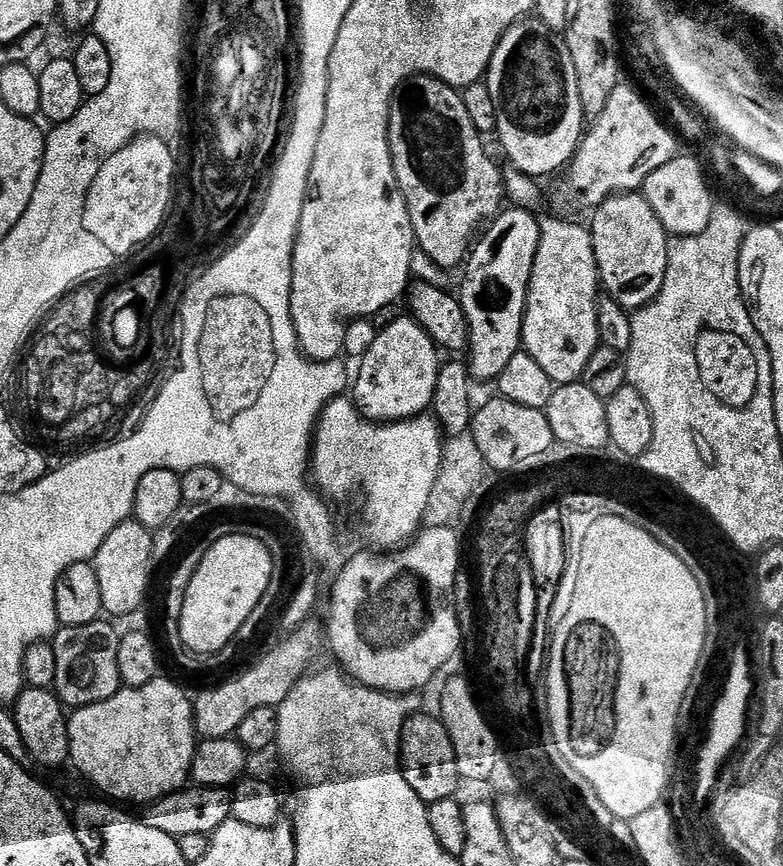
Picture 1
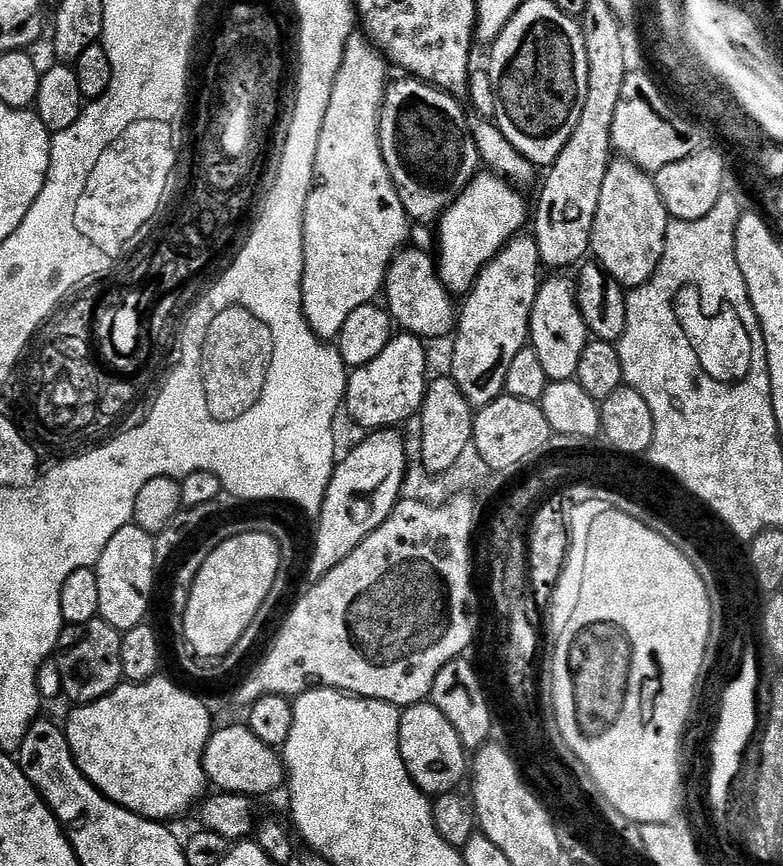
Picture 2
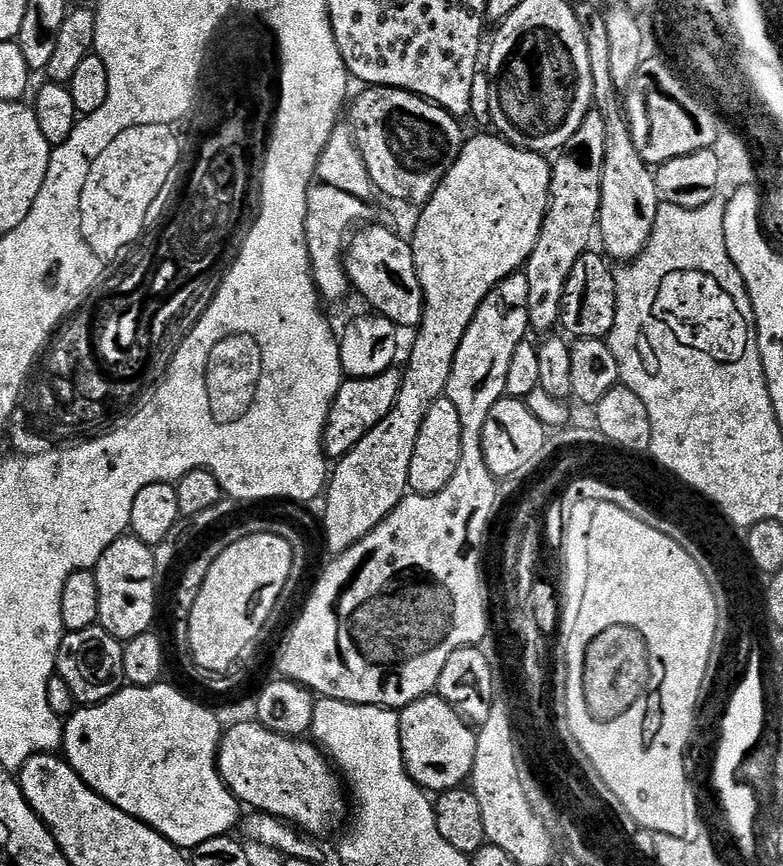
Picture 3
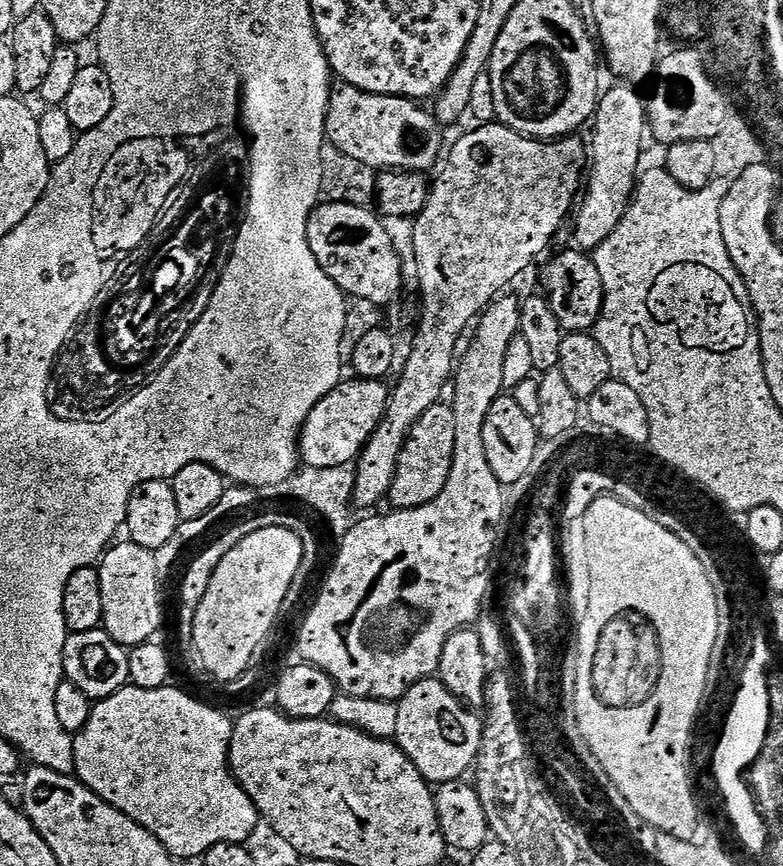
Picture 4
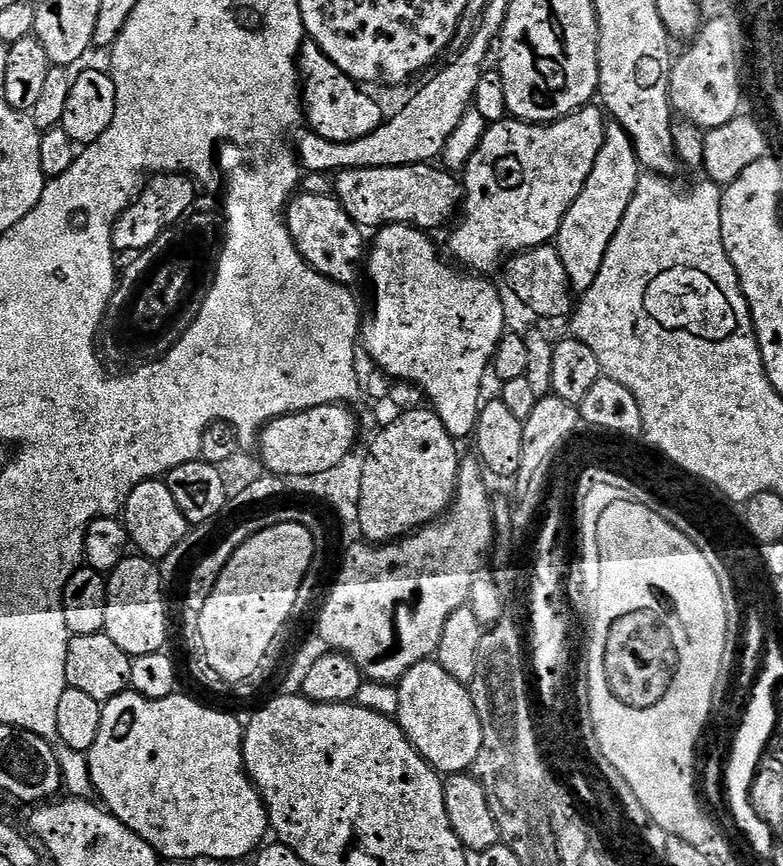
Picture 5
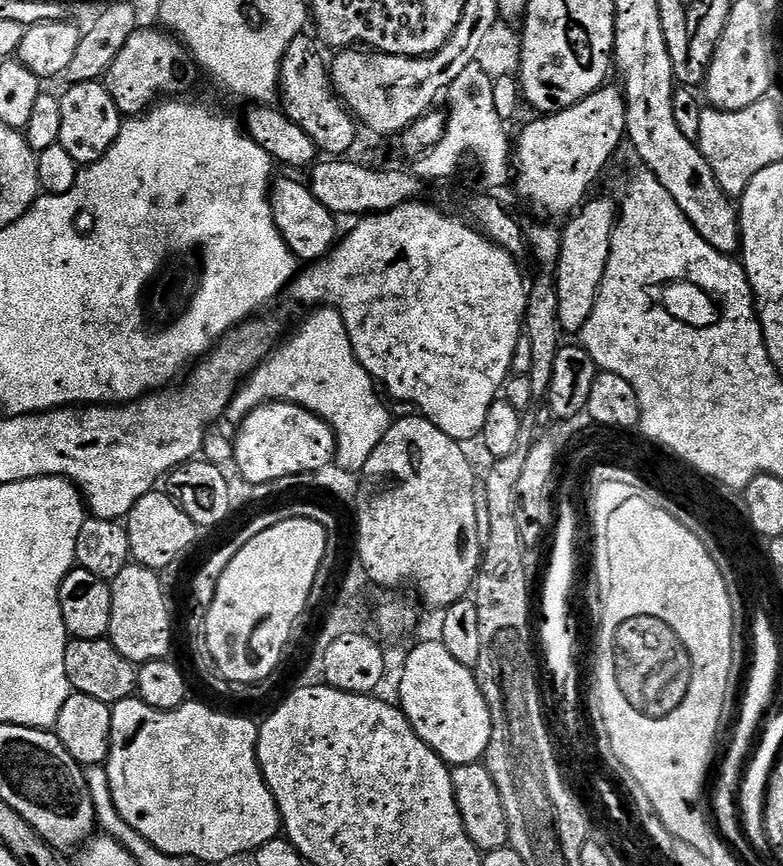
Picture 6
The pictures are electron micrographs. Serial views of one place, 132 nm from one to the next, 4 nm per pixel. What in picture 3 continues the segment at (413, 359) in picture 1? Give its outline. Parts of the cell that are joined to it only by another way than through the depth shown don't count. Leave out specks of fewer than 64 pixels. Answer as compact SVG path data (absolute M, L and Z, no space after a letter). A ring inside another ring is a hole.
M396 370L378 374L376 377L348 378L341 383L336 401L328 411L328 424L324 427L324 454L329 461L338 462L363 438L394 406L400 389L401 373Z

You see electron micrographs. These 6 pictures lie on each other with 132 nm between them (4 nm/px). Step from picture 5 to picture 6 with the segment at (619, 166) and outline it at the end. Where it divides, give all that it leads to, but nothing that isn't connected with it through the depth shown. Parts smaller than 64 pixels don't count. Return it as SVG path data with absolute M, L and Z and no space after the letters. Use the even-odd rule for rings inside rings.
M608 196L591 200L589 199L569 219L573 220L562 228L564 234L562 250L554 275L558 290L558 318L560 327L565 333L579 334L582 326L586 326L586 318L590 318L590 313L594 310L594 302L598 298L598 290L606 274L606 262L610 258L612 232L616 228L617 201L615 199L612 201Z

